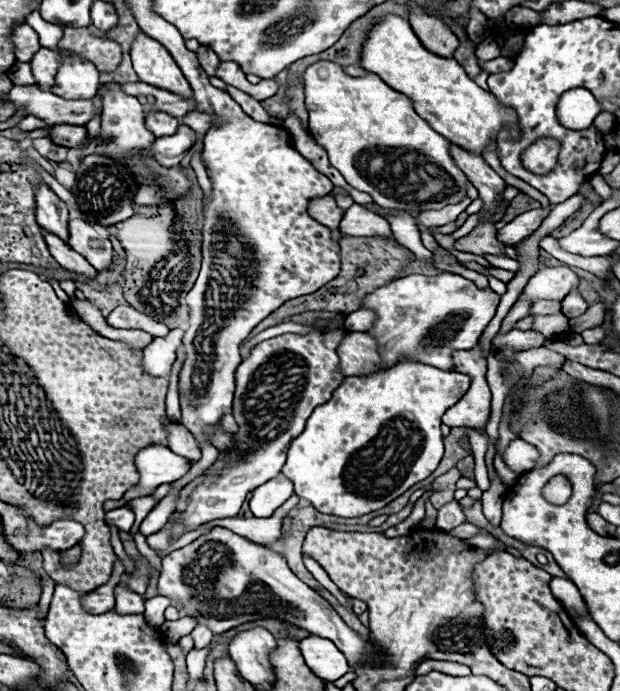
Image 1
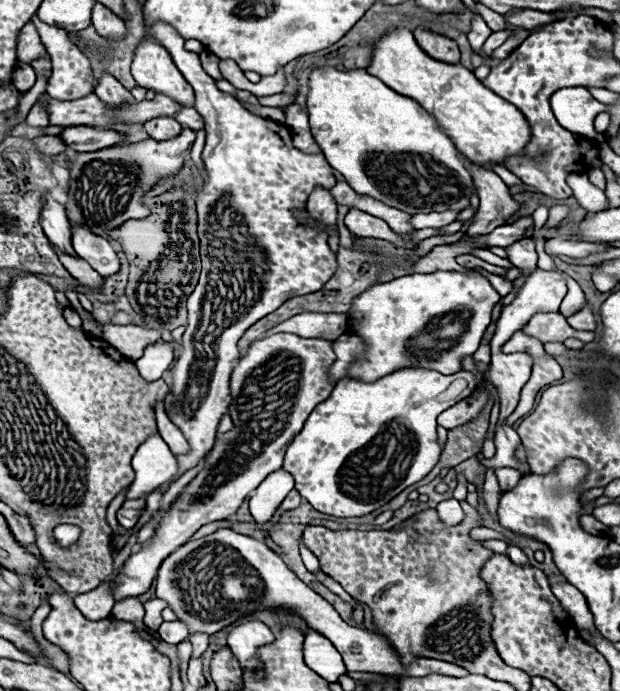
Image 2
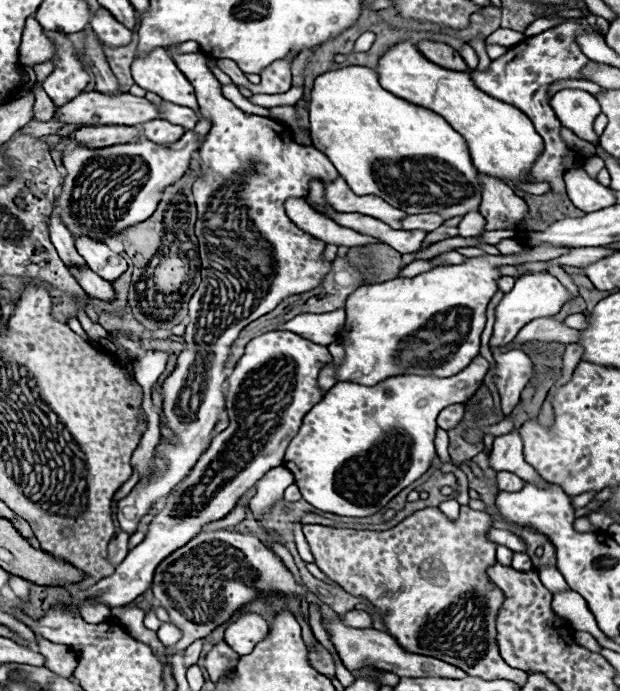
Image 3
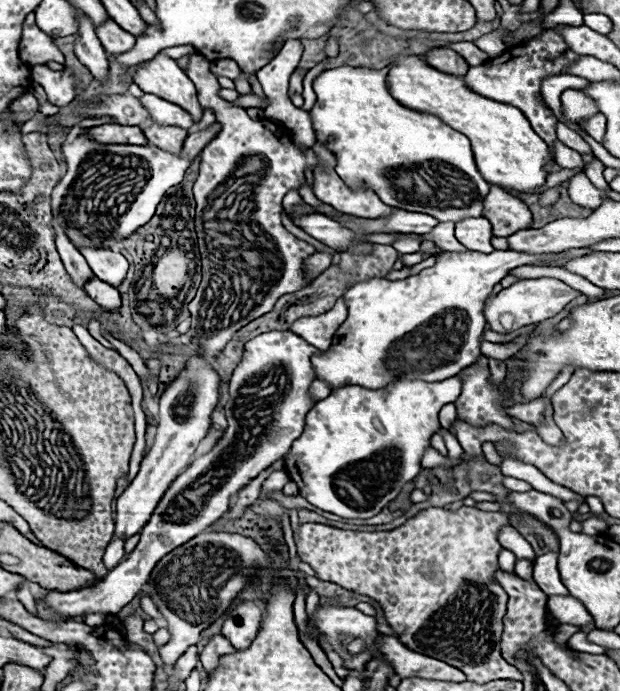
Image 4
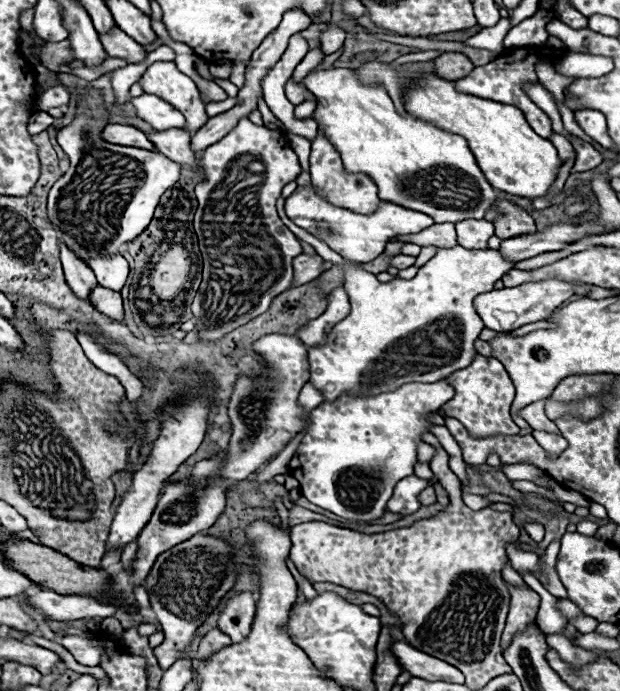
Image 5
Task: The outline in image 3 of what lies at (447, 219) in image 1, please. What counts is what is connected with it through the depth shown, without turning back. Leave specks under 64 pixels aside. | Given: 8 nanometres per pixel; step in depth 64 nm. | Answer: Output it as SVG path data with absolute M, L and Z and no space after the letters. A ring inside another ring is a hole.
M410 214L402 220L402 230L426 230L432 232L440 228L446 222L446 218L440 218L440 214Z

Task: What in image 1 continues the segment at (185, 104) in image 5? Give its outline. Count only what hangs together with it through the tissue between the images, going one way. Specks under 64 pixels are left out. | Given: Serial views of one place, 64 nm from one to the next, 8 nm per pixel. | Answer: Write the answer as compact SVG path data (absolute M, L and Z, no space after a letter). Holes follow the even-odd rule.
M138 32L138 36L132 42L130 56L140 82L176 92L186 98L192 96L188 80L160 42L148 38L144 32Z

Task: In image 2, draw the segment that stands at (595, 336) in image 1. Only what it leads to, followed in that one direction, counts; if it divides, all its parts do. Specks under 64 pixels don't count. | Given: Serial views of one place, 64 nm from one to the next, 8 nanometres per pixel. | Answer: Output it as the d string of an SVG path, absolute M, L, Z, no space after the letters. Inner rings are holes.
M546 312L546 314L536 314L530 318L530 322L524 326L524 332L528 336L540 338L542 342L564 342L566 338L578 338L584 344L594 342L596 332L576 332L574 328L568 326L566 318L560 312Z

